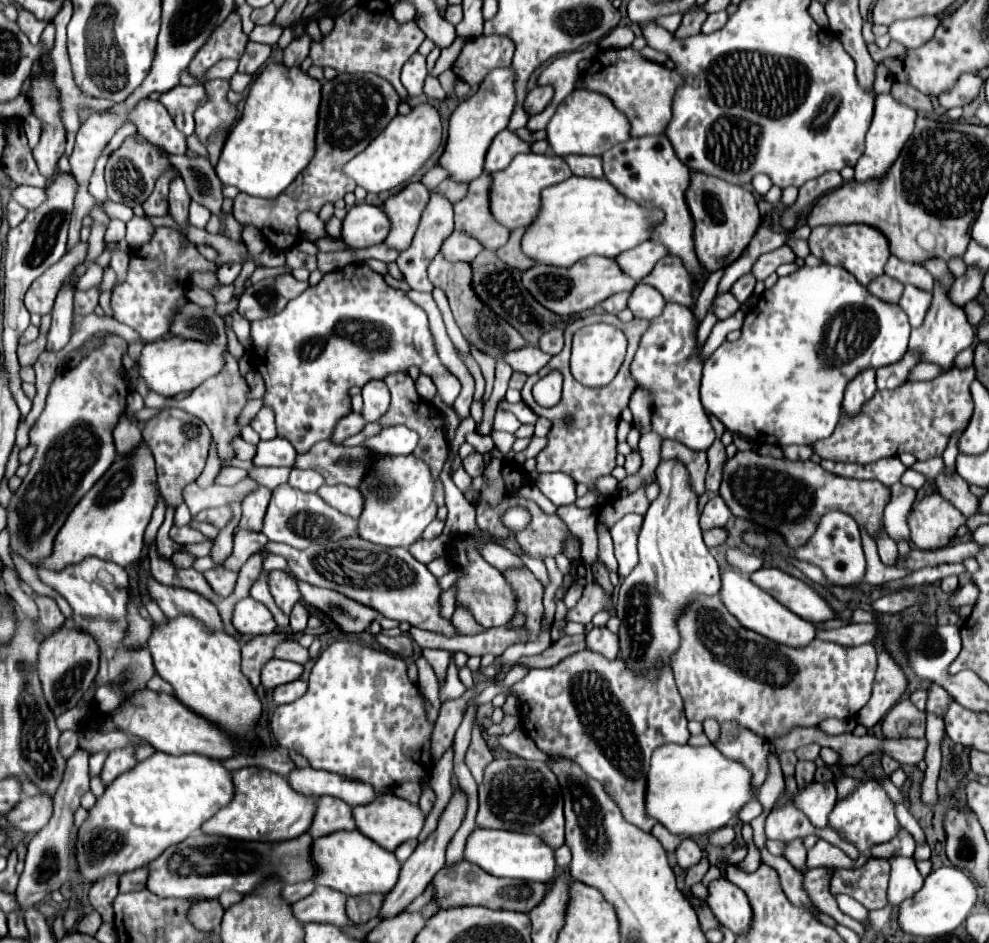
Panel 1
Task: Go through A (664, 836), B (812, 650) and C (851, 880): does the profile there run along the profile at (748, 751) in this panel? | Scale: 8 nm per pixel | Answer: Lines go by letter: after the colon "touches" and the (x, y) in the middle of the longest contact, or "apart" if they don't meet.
A: apart
B: touches (745, 727)
C: apart

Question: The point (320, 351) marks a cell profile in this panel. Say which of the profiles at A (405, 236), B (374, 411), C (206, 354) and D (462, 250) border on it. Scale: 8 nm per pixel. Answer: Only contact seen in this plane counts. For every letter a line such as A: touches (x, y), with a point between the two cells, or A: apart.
A: apart
B: touches (370, 381)
C: apart
D: apart

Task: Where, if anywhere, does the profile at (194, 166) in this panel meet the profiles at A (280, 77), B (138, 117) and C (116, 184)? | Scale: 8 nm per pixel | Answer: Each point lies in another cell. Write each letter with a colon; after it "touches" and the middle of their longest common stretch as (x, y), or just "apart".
A: touches (221, 182)
B: touches (176, 154)
C: touches (169, 161)

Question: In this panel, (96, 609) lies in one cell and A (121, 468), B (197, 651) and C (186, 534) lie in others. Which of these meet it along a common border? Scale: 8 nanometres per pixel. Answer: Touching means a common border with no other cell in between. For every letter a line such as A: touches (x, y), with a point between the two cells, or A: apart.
A: touches (82, 562)
B: touches (151, 658)
C: apart

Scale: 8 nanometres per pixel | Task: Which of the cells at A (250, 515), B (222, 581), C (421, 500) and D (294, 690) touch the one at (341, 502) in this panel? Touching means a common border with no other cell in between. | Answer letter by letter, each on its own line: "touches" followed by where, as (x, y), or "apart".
A: apart
B: apart
C: touches (362, 502)
D: apart

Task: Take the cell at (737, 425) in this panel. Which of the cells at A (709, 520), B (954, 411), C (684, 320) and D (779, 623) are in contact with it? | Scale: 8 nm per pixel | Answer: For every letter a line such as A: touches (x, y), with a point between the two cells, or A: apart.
A: apart
B: touches (832, 433)
C: touches (699, 388)
D: apart

